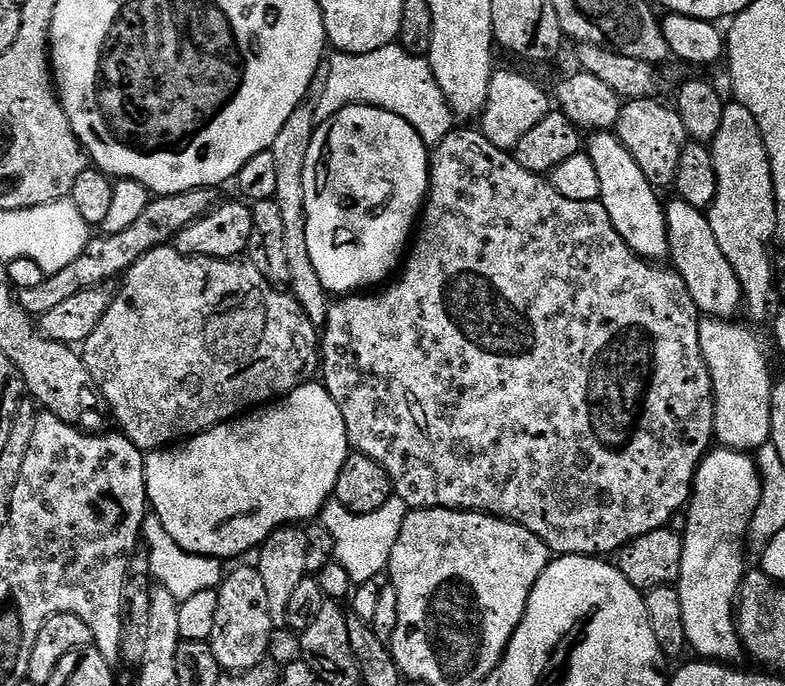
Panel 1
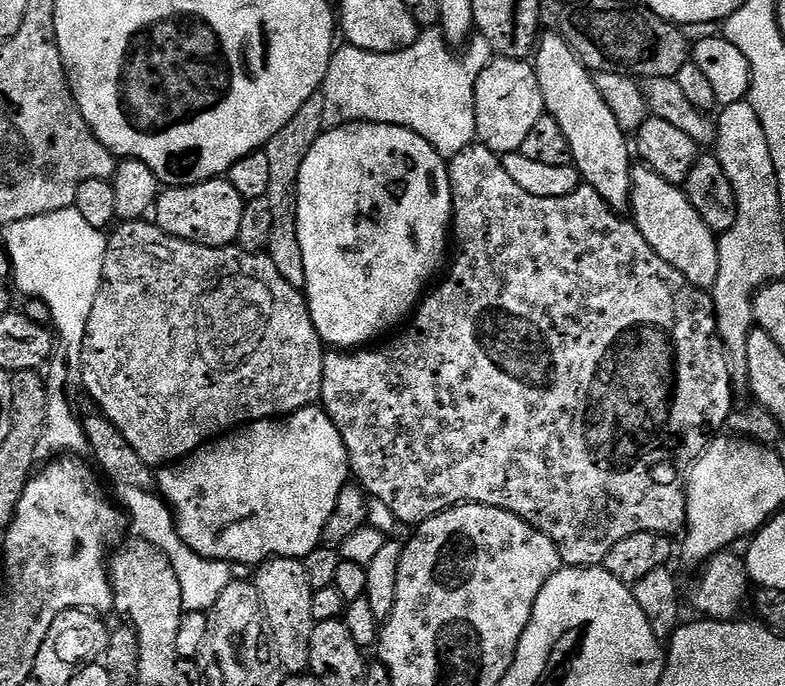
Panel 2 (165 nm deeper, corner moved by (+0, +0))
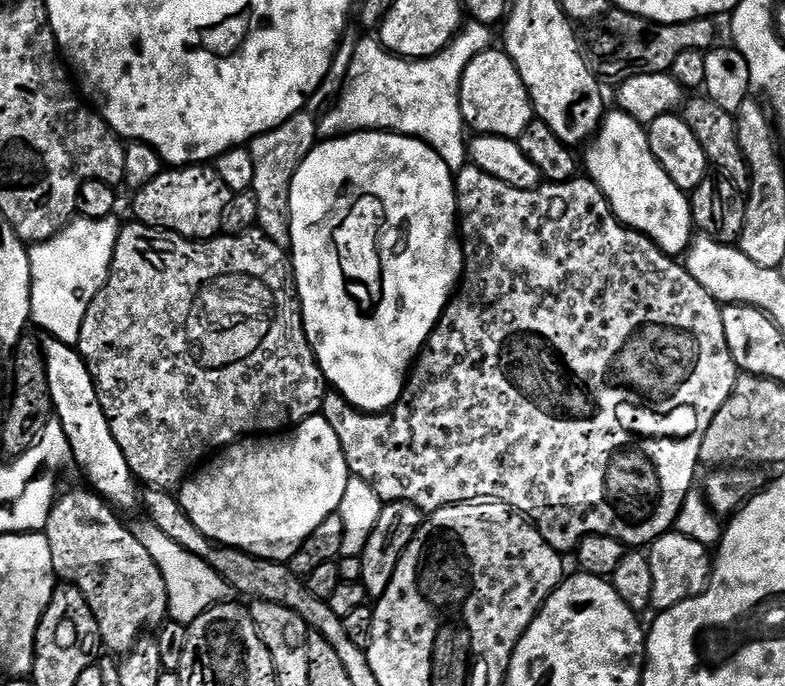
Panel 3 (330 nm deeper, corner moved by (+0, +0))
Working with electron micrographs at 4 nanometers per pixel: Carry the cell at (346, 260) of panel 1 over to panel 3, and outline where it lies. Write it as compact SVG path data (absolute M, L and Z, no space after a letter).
M351 132L349 136L337 136L317 143L310 154L298 166L294 182L290 186L288 199L290 210L290 234L292 246L290 259L296 273L296 293L300 296L300 312L304 316L304 329L308 345L314 350L318 366L325 381L334 387L335 395L340 396L360 409L361 412L375 414L396 407L400 395L416 357L427 344L430 334L436 329L444 307L448 305L464 274L464 249L458 239L458 205L456 203L456 181L454 173L431 144L417 140L414 136L399 136L396 132Z

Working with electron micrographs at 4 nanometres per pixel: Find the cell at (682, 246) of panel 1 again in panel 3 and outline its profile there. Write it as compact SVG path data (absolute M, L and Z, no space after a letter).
M619 110L609 111L600 124L600 130L587 145L588 153L582 156L582 164L588 167L587 179L594 181L608 199L612 213L622 221L625 228L632 228L643 236L648 236L656 243L666 256L680 258L687 253L694 239L692 222L692 201L689 193L684 192L674 182L670 182L670 174L662 170L658 158L650 150L650 142L645 125Z

